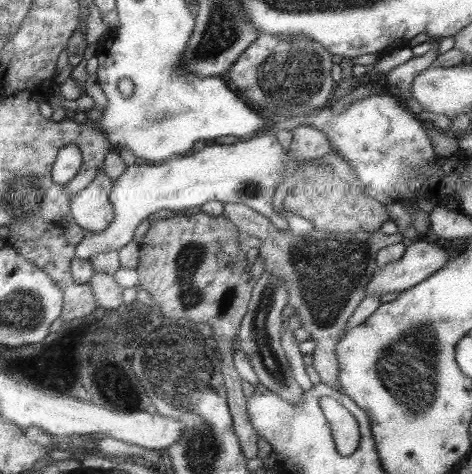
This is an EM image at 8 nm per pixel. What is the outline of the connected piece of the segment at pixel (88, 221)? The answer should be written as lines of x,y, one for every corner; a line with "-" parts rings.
101,171
91,180
91,183
77,192
69,202
69,210
73,222
83,228
88,235
101,232
113,218
113,208
107,199
112,180

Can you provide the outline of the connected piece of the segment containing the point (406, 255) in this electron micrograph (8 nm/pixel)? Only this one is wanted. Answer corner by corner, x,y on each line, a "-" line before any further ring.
418,241
405,247
403,255
390,264
380,266
365,287
365,296
378,296
407,290
431,273
440,270
451,257
442,246
430,241

